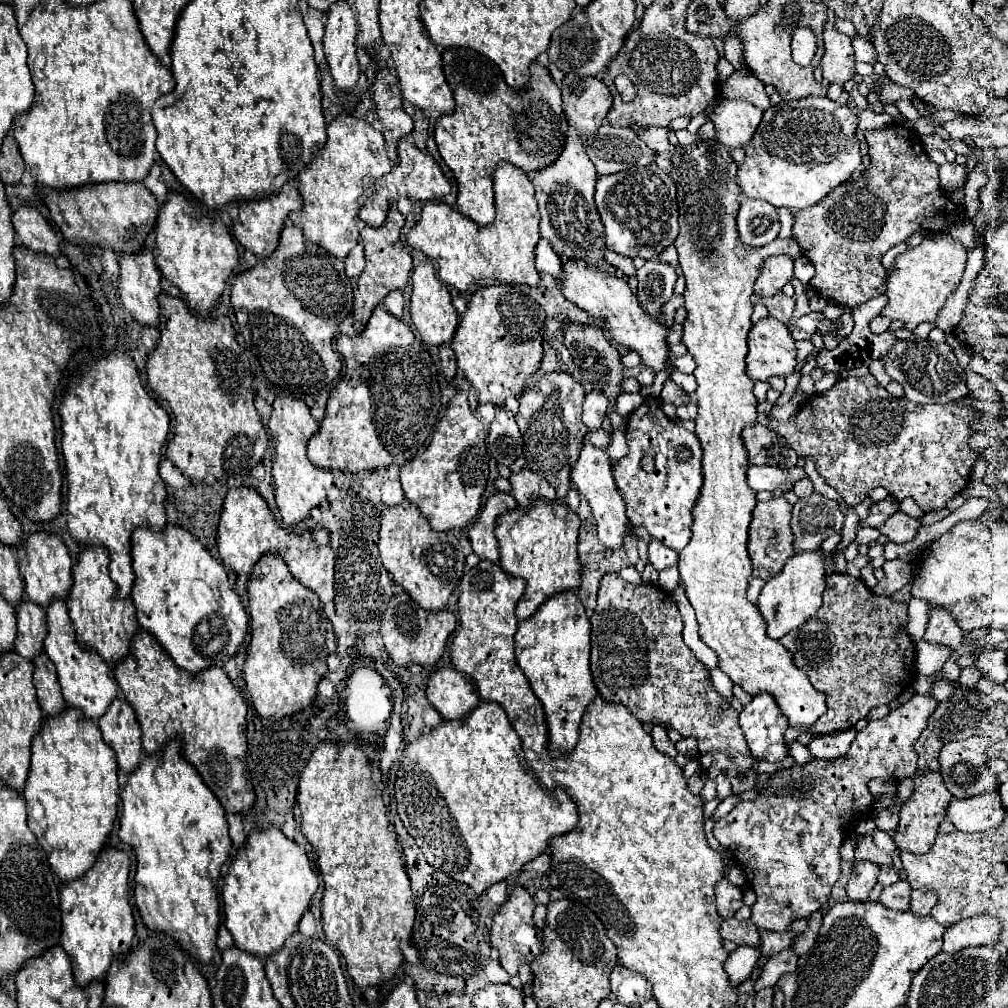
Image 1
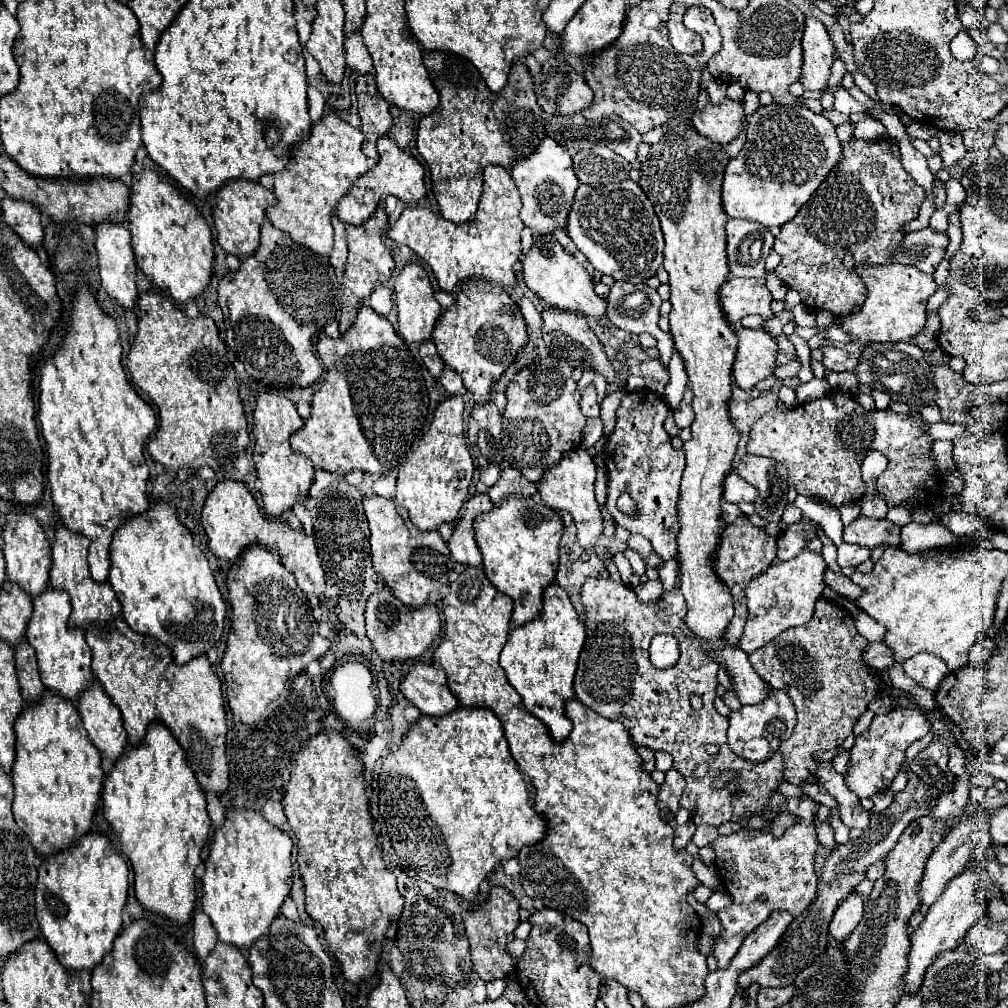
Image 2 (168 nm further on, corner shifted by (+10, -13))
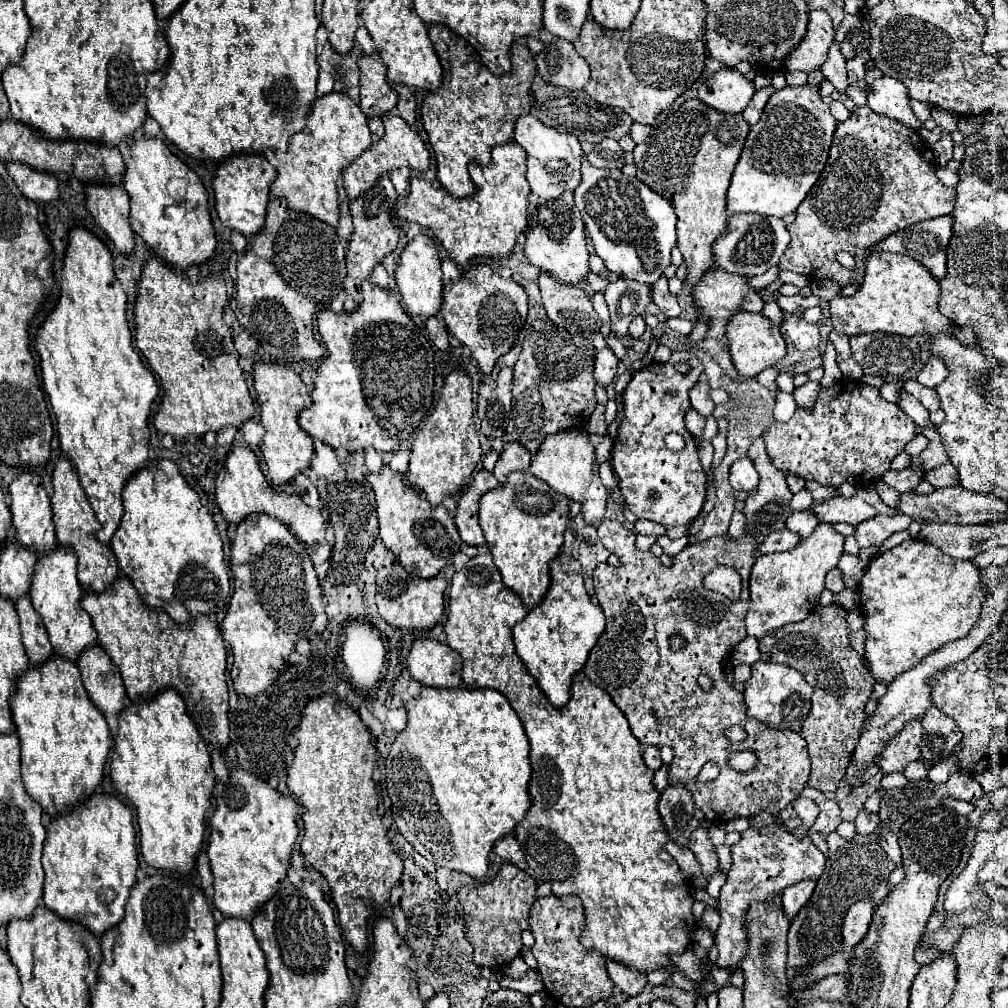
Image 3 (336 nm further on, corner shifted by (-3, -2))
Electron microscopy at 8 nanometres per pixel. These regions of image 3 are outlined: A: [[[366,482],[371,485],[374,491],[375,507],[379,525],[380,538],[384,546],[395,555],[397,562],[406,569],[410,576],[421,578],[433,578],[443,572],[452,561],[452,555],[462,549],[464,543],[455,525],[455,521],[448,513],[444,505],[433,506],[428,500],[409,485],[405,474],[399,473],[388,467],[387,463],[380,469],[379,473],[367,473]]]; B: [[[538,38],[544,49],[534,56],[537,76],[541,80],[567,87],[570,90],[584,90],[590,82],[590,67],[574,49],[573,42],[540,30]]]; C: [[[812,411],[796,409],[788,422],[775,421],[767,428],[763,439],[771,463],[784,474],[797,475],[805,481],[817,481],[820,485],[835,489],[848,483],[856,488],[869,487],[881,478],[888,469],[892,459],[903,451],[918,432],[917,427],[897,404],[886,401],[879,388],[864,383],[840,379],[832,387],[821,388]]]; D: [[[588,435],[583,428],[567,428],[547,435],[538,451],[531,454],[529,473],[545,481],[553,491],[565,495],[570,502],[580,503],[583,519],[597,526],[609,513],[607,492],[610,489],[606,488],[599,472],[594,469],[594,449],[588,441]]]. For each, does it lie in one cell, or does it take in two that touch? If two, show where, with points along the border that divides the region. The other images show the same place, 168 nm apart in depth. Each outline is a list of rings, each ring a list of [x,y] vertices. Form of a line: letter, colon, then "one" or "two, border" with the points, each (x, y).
A: one
B: one
C: one
D: one

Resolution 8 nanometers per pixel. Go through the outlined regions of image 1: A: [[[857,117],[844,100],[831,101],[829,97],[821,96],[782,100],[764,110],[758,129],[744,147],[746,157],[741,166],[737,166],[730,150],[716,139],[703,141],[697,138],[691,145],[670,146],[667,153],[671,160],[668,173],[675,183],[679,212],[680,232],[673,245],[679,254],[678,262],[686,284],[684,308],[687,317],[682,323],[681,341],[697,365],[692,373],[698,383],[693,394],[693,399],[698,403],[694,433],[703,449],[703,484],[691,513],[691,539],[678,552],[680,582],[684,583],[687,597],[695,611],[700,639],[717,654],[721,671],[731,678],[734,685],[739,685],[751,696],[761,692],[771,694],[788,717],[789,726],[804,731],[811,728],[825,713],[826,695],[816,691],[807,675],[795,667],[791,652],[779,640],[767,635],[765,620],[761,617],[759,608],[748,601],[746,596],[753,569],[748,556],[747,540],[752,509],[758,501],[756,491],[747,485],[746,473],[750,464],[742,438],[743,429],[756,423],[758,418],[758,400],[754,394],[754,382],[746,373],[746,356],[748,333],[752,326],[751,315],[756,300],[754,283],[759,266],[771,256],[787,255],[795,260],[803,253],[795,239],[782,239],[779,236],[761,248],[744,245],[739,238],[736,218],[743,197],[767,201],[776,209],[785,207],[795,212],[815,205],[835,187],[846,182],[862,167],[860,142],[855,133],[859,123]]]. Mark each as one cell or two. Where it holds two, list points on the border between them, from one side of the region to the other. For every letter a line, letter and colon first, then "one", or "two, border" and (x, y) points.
A: two, border (738, 166), (735, 181), (738, 191), (743, 196)

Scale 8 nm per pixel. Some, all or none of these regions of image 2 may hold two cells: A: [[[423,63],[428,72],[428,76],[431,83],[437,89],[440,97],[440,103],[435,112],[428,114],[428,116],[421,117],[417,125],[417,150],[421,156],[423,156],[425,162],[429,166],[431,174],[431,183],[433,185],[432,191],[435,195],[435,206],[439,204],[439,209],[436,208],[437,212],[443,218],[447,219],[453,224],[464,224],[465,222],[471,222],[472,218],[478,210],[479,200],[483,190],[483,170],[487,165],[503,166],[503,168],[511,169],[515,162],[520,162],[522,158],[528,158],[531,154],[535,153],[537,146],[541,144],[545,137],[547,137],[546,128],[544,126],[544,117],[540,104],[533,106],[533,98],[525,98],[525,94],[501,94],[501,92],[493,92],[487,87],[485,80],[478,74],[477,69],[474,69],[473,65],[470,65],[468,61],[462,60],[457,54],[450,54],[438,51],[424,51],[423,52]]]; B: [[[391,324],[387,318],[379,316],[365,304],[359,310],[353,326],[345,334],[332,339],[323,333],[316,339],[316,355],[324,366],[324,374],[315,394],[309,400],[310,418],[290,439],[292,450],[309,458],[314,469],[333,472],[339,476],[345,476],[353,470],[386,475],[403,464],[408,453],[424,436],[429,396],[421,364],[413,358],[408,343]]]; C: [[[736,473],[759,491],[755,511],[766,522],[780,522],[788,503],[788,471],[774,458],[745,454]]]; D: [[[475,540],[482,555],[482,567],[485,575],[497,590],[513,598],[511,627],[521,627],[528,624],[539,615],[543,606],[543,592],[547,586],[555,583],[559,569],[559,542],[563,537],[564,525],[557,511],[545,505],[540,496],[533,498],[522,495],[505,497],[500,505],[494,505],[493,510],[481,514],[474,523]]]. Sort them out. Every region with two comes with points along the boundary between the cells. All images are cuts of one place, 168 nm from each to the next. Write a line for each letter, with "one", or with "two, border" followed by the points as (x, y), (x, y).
A: one
B: one
C: one
D: one

